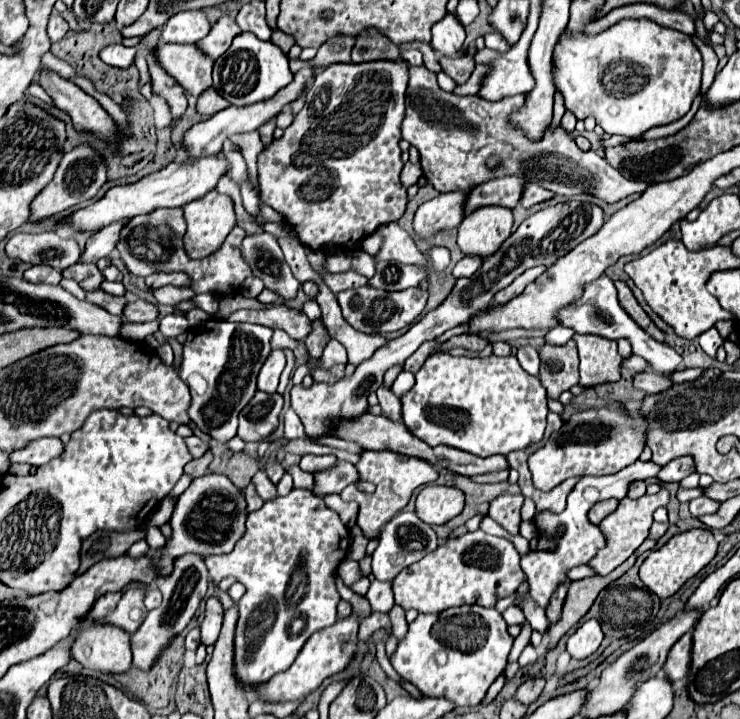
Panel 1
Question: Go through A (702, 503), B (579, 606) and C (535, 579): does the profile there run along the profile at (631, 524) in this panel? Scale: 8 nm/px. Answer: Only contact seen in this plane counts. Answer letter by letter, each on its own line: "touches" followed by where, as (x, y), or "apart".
A: apart
B: touches (614, 568)
C: touches (602, 548)

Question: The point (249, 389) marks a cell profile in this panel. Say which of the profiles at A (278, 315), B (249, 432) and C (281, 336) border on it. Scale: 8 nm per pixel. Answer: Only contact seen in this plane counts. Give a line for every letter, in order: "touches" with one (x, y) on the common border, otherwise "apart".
A: touches (250, 322)
B: touches (242, 410)
C: touches (270, 340)

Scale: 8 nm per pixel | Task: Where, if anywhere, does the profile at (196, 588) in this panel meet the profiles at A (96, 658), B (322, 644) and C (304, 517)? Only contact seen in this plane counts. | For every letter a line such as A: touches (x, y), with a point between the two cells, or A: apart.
A: touches (130, 650)
B: apart
C: touches (206, 569)

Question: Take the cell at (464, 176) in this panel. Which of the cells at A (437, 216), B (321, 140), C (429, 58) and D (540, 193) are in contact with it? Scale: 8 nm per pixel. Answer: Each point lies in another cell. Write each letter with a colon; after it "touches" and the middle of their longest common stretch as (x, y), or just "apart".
A: touches (457, 189)
B: touches (404, 101)
C: touches (429, 69)
D: touches (542, 187)

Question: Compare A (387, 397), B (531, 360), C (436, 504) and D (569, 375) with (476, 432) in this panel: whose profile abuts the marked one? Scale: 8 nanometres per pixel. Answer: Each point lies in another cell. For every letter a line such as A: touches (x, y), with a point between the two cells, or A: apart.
A: touches (400, 410)
B: touches (522, 367)
C: apart
D: touches (542, 386)

